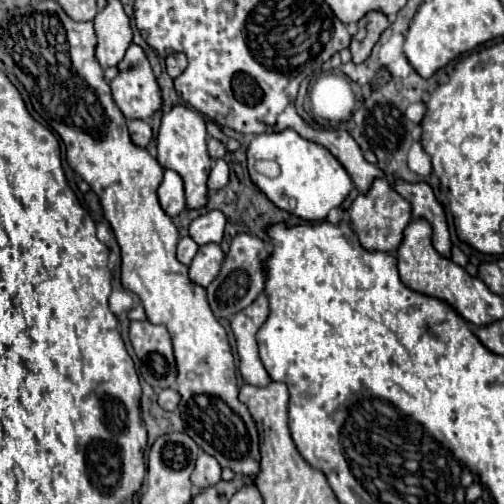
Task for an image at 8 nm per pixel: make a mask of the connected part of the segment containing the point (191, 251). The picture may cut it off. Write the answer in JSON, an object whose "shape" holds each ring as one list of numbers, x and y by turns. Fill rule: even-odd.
{"shape":[[182,237,182,239,178,241,178,261,180,261,180,263,190,265,190,261,192,261,194,255,196,255,196,251,198,251,198,245,196,245,196,241,194,241,192,237]]}

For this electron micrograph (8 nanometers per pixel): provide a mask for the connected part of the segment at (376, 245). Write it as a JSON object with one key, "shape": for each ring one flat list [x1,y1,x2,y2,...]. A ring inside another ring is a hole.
{"shape":[[386,177,374,179,374,183,370,185,370,189,366,193,360,193,354,203,348,209,350,213,350,221,354,231,360,237,362,247,366,247,368,251,388,251,394,253,400,243,402,243,402,233,406,229,406,225,412,221,412,211,410,211,410,203,406,203,406,199,402,199,402,195,398,195,390,181]]}

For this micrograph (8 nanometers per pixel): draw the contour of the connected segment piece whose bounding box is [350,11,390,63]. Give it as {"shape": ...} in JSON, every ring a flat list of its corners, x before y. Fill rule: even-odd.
{"shape":[[370,11,358,21,358,33,352,37,350,51,352,51,352,61,362,63,364,59,370,57,372,47,378,43,380,35,390,27,390,21,384,13,380,11]]}

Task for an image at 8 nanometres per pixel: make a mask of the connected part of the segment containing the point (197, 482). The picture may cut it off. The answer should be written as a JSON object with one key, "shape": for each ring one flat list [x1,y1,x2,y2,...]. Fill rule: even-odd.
{"shape":[[200,453,198,459,196,459,196,467,192,471,192,477,190,477,192,485,196,489,204,489,204,487,212,487,220,481,220,465,214,457,206,455,206,453]]}

